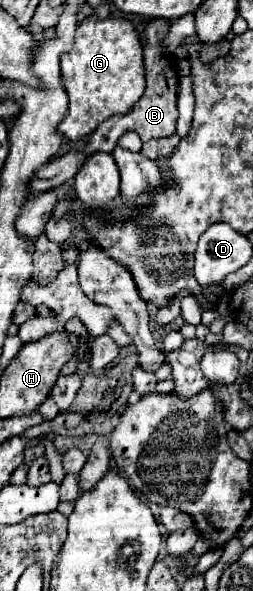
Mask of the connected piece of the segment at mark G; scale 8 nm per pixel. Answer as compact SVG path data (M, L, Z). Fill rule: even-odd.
M87 17L75 31L73 51L61 55L61 75L69 95L69 113L57 129L71 141L79 141L111 115L127 113L145 91L143 47L135 27L119 17Z

